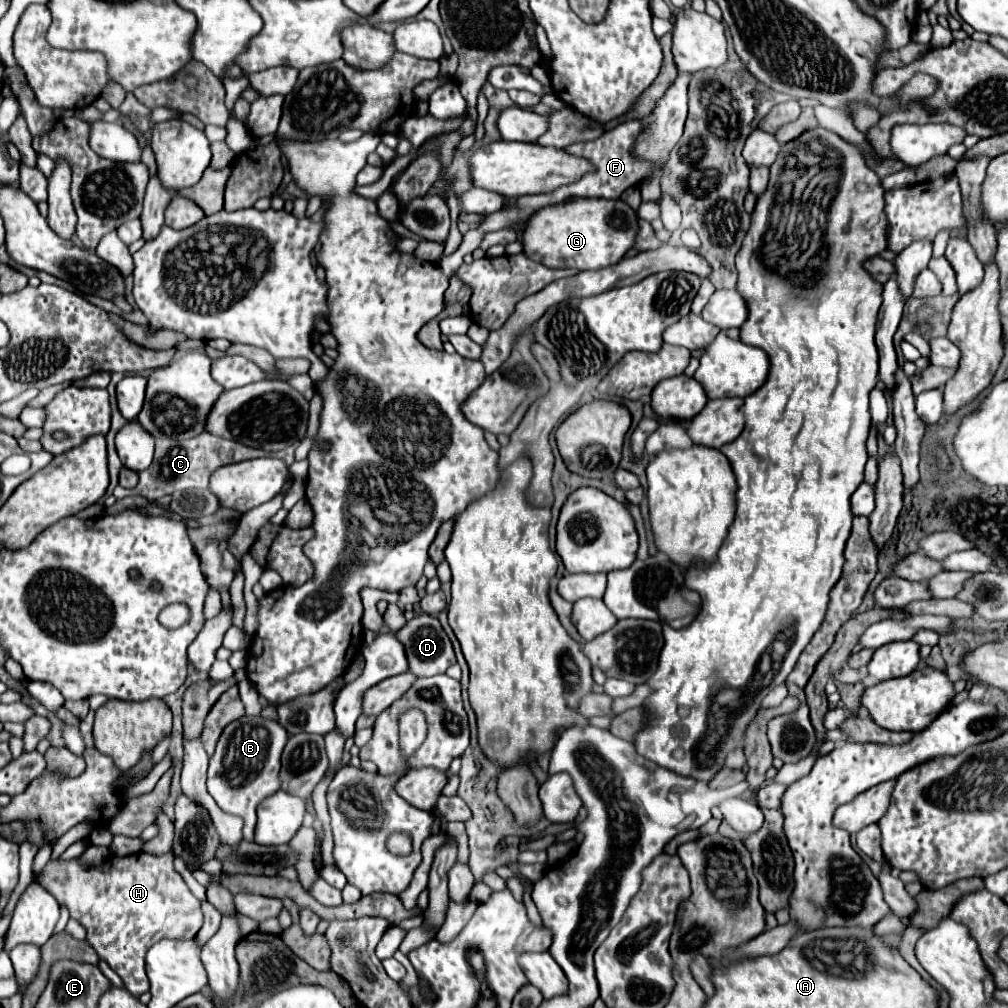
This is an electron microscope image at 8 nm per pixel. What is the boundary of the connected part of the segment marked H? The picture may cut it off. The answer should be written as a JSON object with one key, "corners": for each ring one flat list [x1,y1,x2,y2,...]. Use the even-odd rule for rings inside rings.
{"corners":[[171,851,163,855,135,853,127,857,111,857,99,867,81,867,77,859,53,861,45,865,41,885,69,909,69,915,73,919,77,919,85,927,89,945,123,979,125,987,137,987,137,997,149,991,145,975,145,955,149,947,153,947,161,939,193,939,203,925,201,901,191,893,183,877,175,871]]}

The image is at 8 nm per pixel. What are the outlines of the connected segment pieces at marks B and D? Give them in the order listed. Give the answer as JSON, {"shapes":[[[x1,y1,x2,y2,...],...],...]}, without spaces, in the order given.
{"shapes":[[[261,715,241,717,223,729,217,741,215,753,209,757,207,791,209,795,213,795,215,803,225,813,237,815,245,821,245,827,243,827,245,841,253,841,257,805,281,787,277,771,281,769,279,759,281,759,281,751,287,739,289,739,287,731,273,719,265,719]],[[417,615,407,621,395,637,405,647,409,671,417,677,445,673,455,663,455,653,441,623,431,615]]]}

